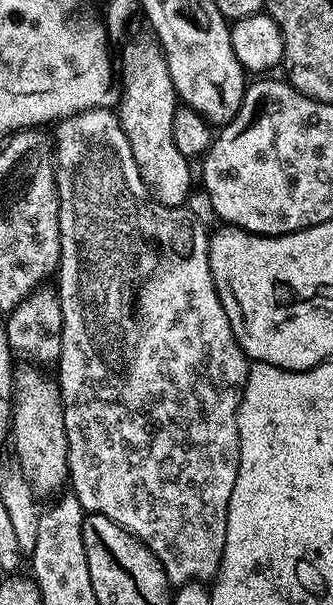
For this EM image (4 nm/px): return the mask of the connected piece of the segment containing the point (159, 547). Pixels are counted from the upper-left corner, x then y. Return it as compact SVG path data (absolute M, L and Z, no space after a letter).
M90 108L84 112L78 112L75 116L69 116L58 121L54 125L53 151L55 154L55 181L57 182L57 194L59 195L59 267L57 269L57 291L61 302L61 318L63 329L61 330L61 354L57 361L57 379L59 381L59 393L63 399L63 417L65 418L65 434L67 435L67 474L69 477L70 491L79 499L84 513L96 512L113 522L117 522L125 530L129 530L147 549L161 562L161 566L167 571L167 578L172 585L182 586L192 582L211 582L219 575L219 564L223 561L225 550L225 526L227 525L227 511L229 510L229 498L233 494L233 486L237 482L237 470L239 469L239 431L237 430L237 414L243 401L243 391L247 385L247 369L249 357L243 353L243 348L237 342L233 330L229 326L229 318L221 306L221 298L215 289L215 279L211 273L211 259L209 258L209 232L203 229L203 224L191 212L186 212L186 207L170 208L161 201L154 199L151 192L145 186L141 174L137 170L137 162L133 158L133 150L129 146L129 138L125 130L119 125L119 117L111 108Z

